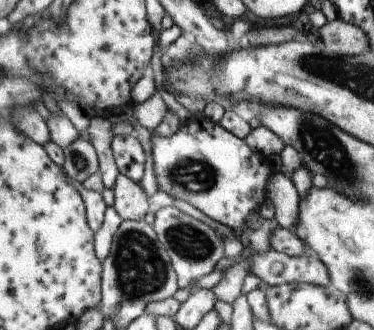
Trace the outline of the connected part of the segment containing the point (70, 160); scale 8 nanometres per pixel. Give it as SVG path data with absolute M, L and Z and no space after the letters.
M77 138L66 149L63 149L62 169L67 177L82 183L86 177L99 171L97 155L89 141Z

